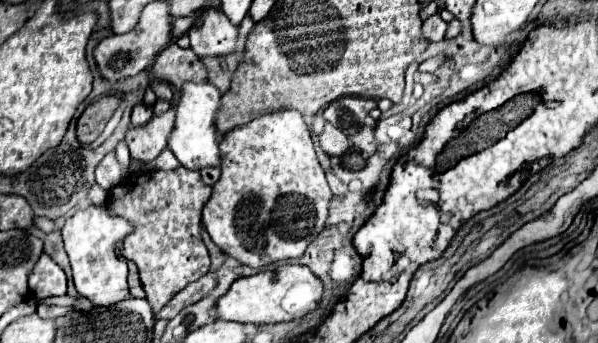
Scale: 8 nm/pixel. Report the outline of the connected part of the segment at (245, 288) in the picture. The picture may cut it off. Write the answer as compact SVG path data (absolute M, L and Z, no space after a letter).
M282 264L274 270L264 270L252 276L238 278L232 288L218 300L216 314L222 320L246 322L246 324L276 324L304 318L314 312L322 300L324 284L308 268L300 264Z

